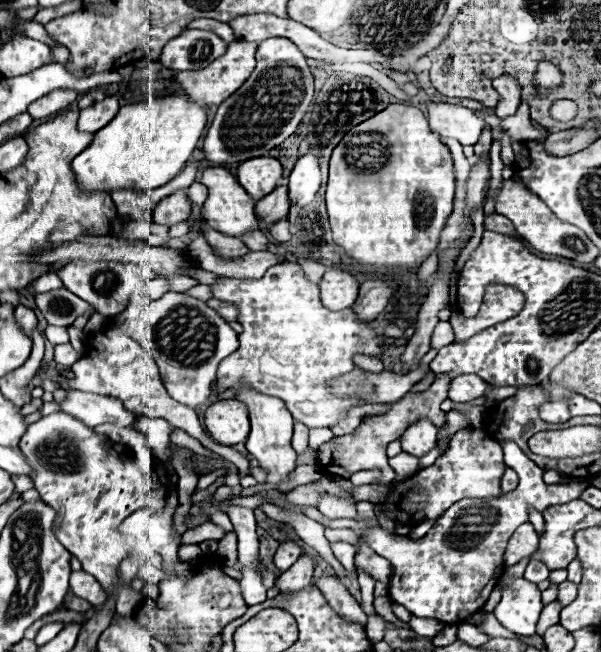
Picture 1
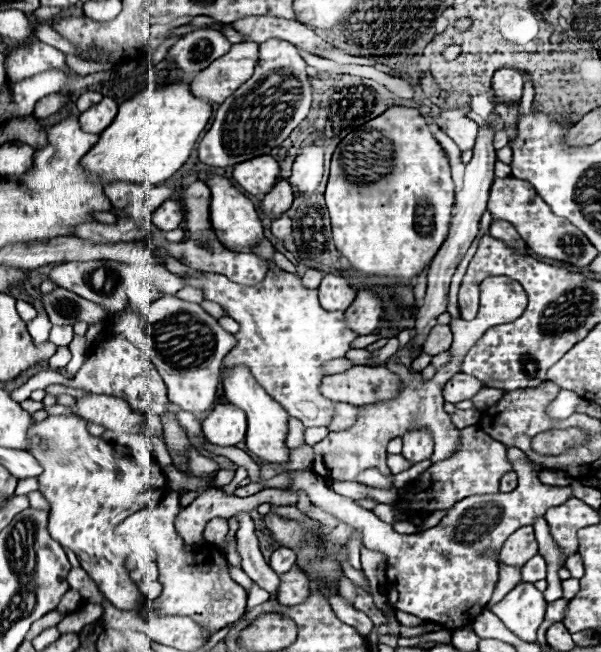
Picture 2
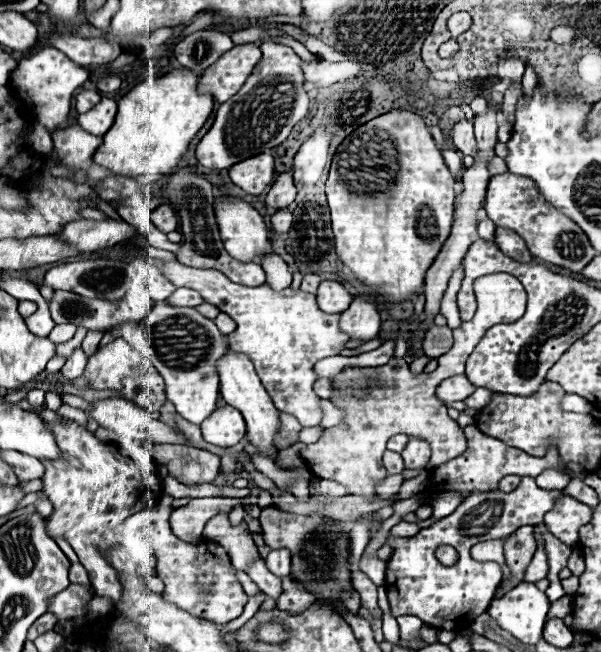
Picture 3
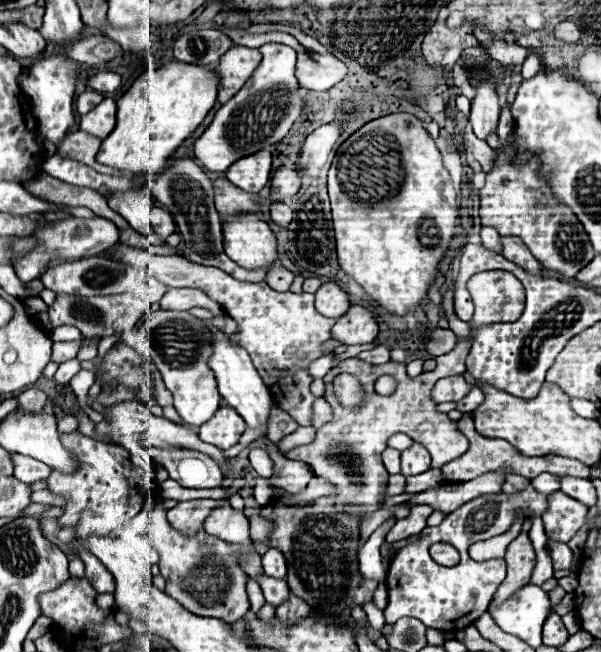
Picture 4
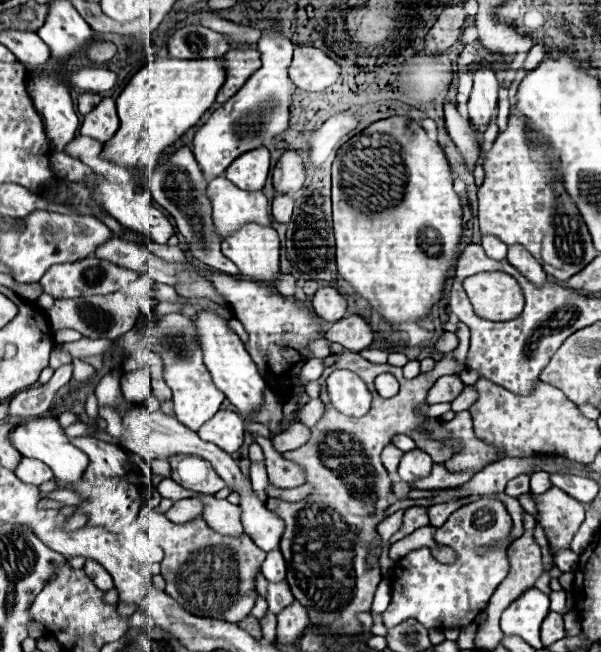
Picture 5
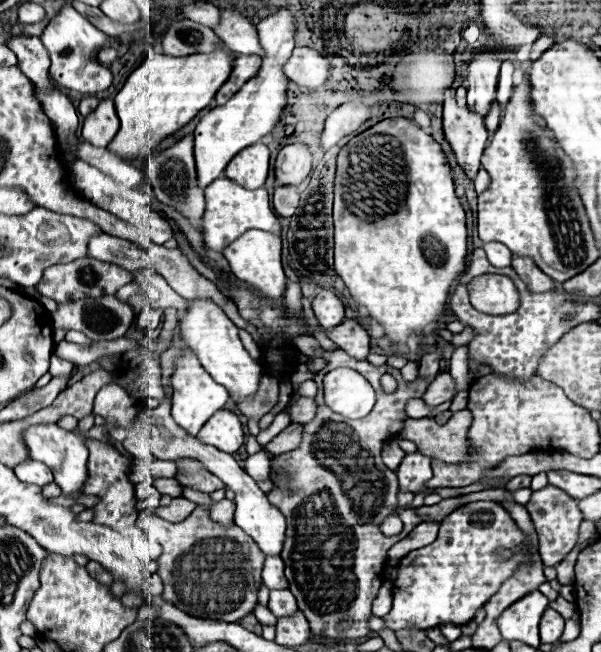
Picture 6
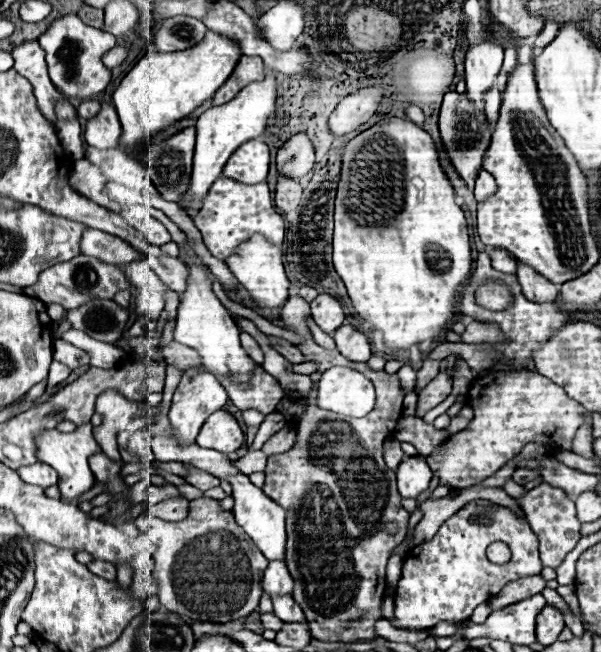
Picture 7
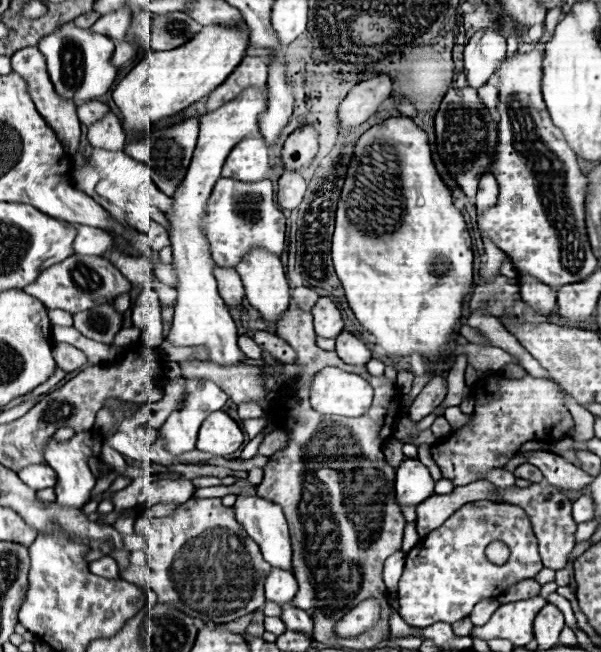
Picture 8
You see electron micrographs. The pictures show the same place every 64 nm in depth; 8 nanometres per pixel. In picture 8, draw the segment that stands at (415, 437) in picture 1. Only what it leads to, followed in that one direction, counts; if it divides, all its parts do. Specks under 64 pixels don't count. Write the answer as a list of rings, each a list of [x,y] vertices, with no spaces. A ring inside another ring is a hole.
[[[406,458],[396,468],[396,500],[400,508],[418,506],[434,494],[434,480],[420,460]]]

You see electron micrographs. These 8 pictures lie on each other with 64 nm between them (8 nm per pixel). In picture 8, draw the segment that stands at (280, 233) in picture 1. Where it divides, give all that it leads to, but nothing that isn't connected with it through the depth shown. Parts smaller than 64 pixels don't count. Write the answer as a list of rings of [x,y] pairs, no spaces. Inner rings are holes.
[[[284,172],[278,180],[278,204],[284,210],[294,210],[304,198],[308,184],[304,182],[300,172]]]

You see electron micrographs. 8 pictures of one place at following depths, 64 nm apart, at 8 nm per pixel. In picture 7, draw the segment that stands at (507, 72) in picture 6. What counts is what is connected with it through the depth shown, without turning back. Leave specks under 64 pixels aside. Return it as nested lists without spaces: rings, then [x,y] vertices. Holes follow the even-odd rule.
[[[514,45],[508,47],[504,51],[504,62],[501,68],[501,71],[498,75],[497,81],[500,81],[500,83],[495,83],[495,86],[503,96],[503,93],[506,88],[506,83],[508,80],[508,74],[509,72],[514,68],[516,64],[516,47]]]

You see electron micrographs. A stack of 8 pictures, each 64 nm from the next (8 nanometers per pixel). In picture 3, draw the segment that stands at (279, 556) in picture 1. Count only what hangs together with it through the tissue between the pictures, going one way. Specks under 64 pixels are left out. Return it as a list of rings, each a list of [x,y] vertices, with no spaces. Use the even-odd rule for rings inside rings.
[[[272,550],[266,558],[266,566],[272,574],[284,578],[290,574],[290,560],[292,560],[292,554],[288,550]]]

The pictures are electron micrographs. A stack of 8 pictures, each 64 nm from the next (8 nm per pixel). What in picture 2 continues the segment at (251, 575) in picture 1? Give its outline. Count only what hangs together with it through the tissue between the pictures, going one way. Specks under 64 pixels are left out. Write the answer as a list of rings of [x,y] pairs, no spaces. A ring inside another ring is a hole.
[[[252,582],[250,590],[247,592],[247,606],[248,610],[266,602],[268,600],[268,592],[264,592],[255,582]]]

